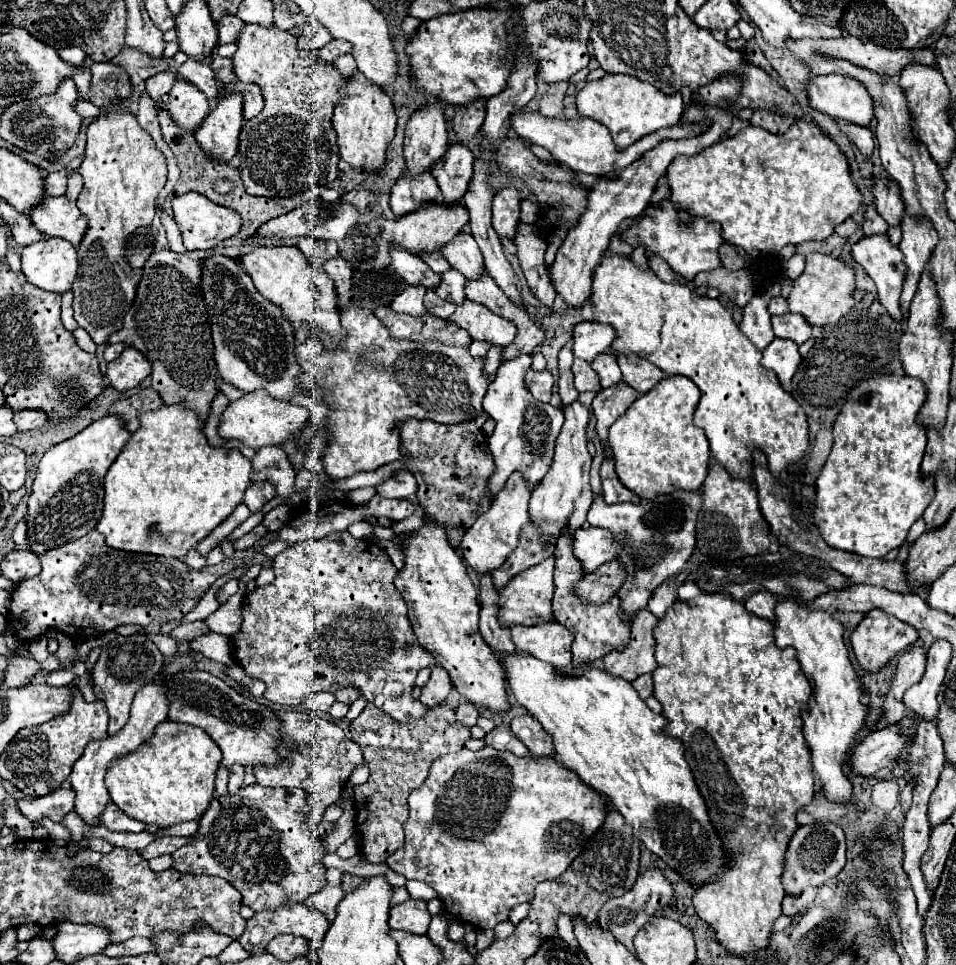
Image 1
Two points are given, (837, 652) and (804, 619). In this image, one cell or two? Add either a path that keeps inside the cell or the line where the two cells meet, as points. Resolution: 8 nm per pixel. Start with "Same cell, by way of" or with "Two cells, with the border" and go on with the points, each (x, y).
Same cell, by way of (817, 636)

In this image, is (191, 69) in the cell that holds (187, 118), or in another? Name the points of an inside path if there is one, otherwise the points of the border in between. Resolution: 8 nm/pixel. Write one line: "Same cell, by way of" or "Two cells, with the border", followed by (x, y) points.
Two cells, with the border (177, 77), (187, 80), (187, 83), (192, 83), (195, 87), (202, 90), (211, 102), (211, 107)

